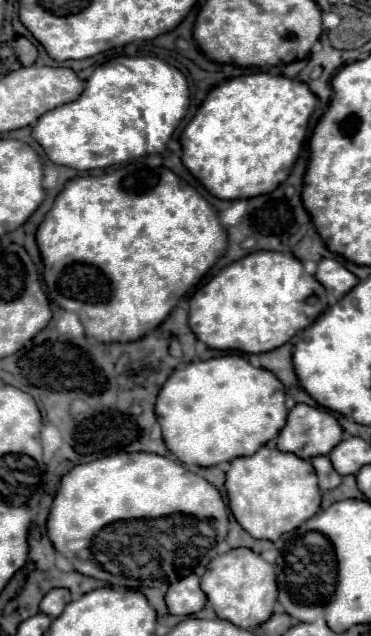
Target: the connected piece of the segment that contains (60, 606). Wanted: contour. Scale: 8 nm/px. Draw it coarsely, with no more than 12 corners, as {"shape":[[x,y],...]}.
{"shape":[[50,590],[40,612],[58,618],[70,602],[70,590]]}

